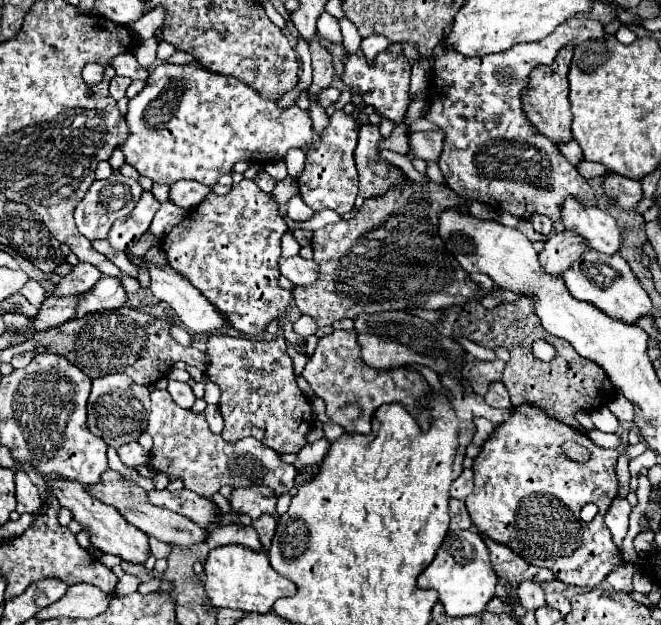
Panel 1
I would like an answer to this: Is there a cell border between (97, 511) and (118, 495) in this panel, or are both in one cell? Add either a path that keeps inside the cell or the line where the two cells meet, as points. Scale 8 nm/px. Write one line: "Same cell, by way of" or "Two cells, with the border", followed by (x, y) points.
Two cells, with the border (85, 486), (87, 492), (92, 497), (96, 497), (102, 503), (107, 503), (118, 509), (128, 523), (131, 523), (135, 528), (149, 536)

